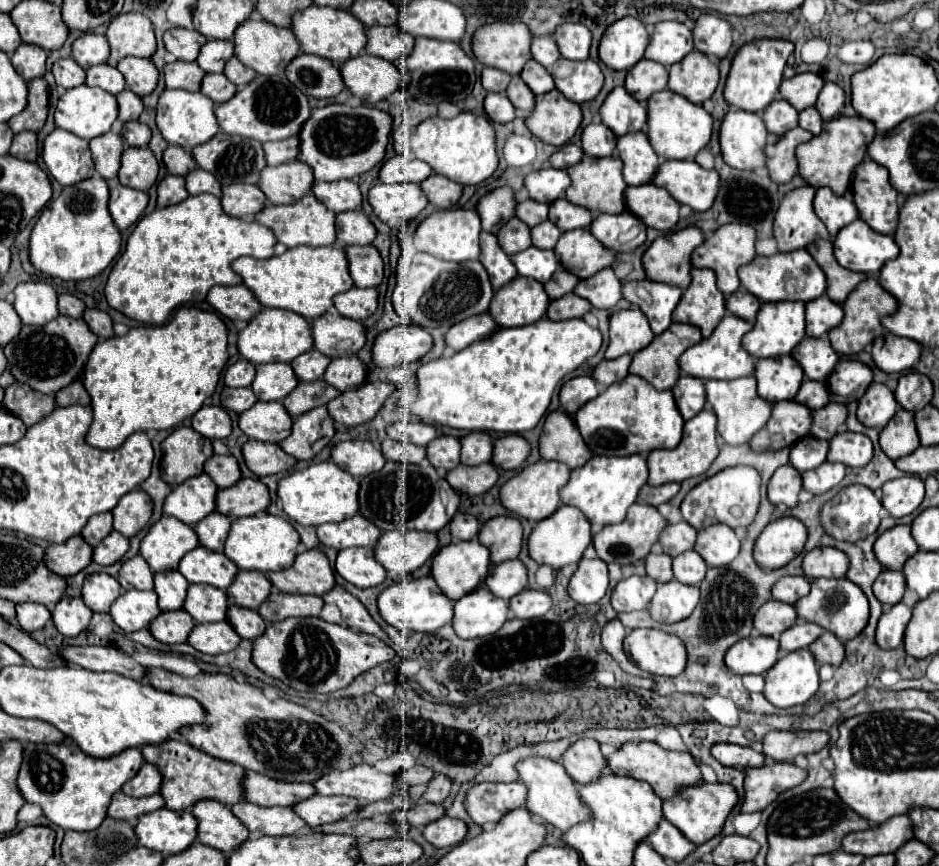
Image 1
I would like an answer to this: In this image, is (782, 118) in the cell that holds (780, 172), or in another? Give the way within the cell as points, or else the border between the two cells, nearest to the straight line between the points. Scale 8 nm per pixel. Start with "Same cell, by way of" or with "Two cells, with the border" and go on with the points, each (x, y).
Two cells, with the border (775, 139), (781, 138), (783, 135), (785, 135), (785, 133), (787, 133), (787, 131), (791, 131), (791, 129), (794, 129), (795, 127), (799, 126)

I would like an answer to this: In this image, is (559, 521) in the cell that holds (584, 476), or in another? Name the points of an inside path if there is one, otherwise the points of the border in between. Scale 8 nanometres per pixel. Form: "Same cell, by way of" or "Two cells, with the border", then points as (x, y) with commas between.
Two cells, with the border (562, 504), (578, 507), (585, 514), (585, 517), (587, 517), (587, 519), (589, 519), (591, 523)

